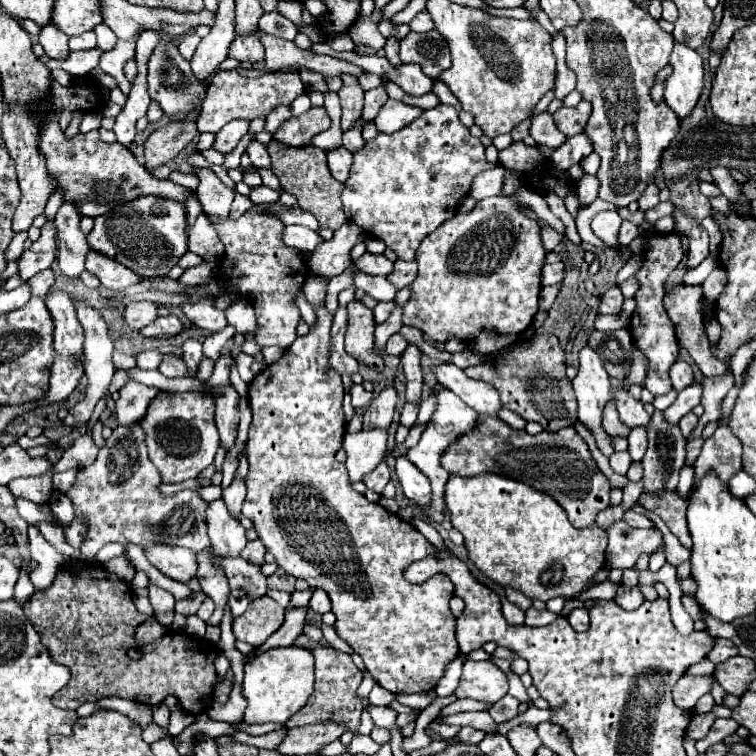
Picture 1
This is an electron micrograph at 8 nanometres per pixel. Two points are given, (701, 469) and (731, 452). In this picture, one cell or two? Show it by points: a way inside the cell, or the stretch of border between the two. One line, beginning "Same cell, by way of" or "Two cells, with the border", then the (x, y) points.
Same cell, by way of (714, 451)

